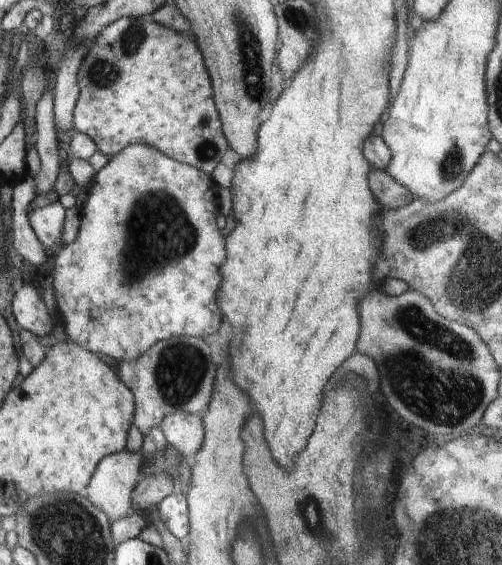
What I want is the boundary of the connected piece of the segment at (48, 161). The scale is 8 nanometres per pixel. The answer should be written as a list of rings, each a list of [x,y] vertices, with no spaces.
[[[54,87],[48,89],[36,104],[35,147],[42,163],[42,169],[33,177],[38,194],[48,193],[54,188],[62,159],[58,153],[58,139],[54,119]]]

